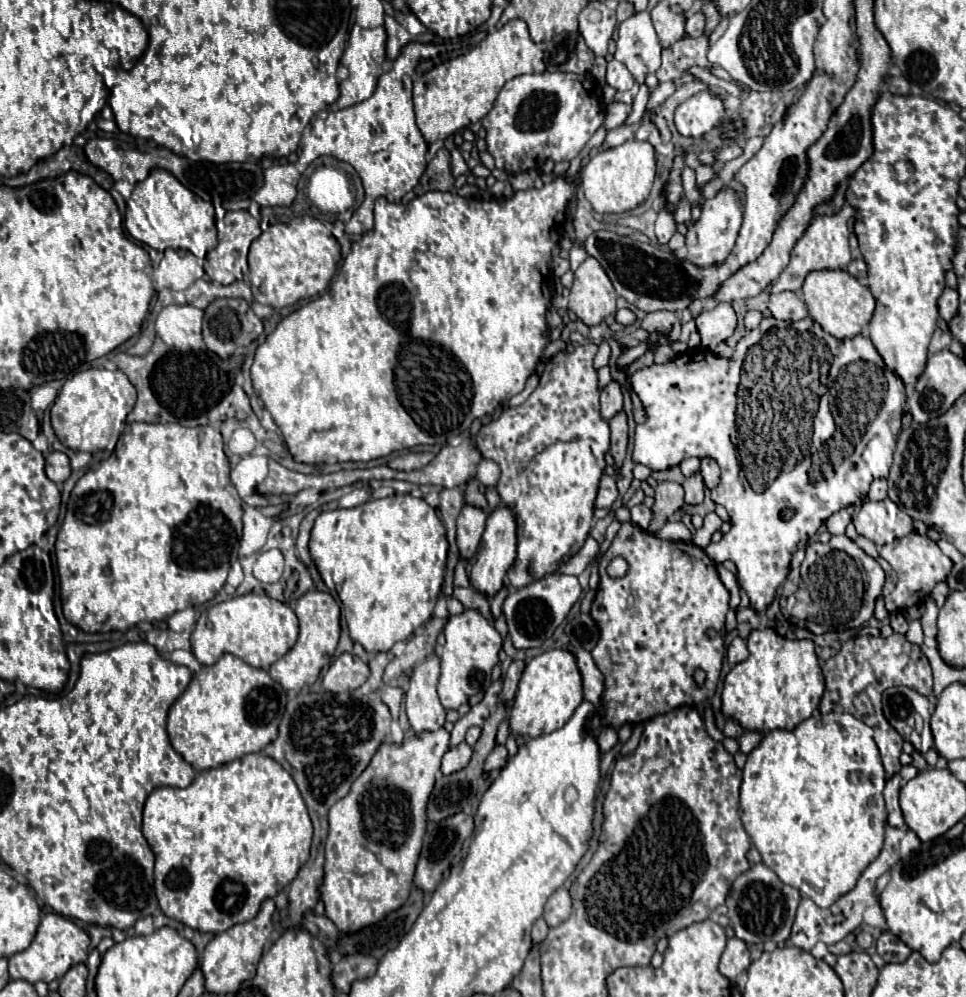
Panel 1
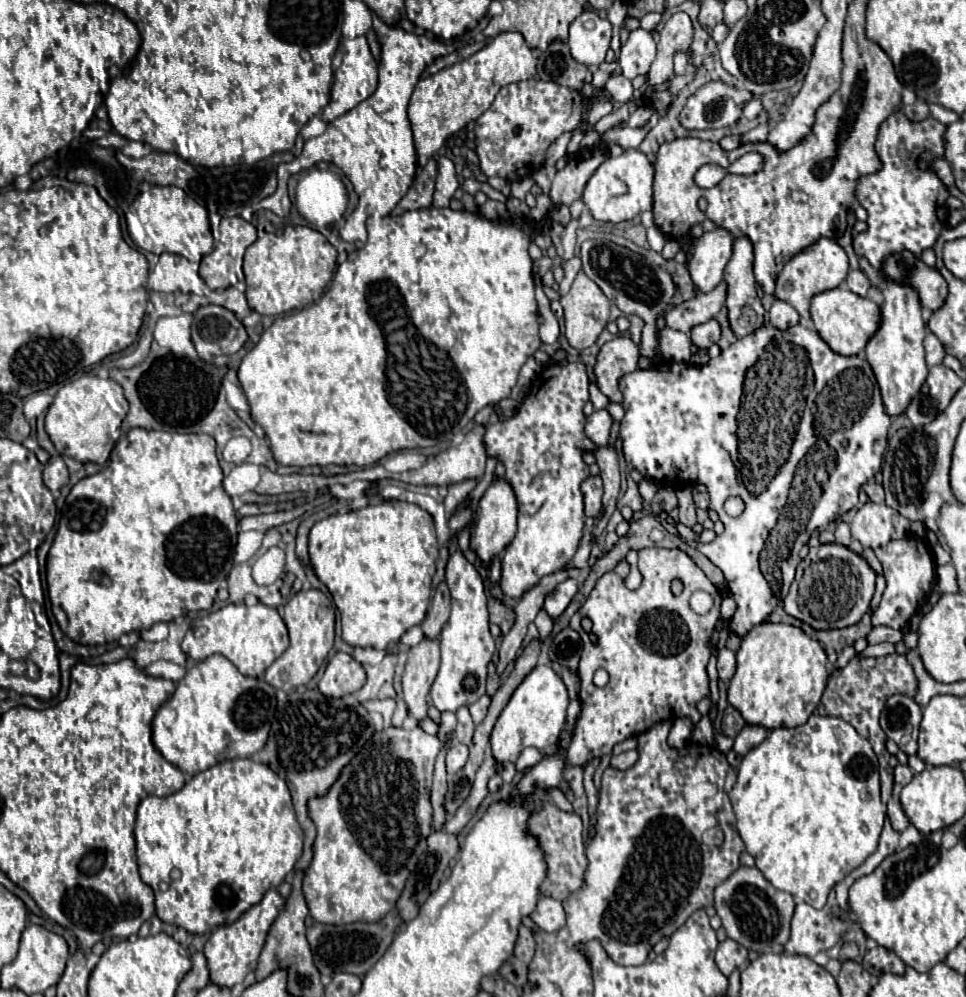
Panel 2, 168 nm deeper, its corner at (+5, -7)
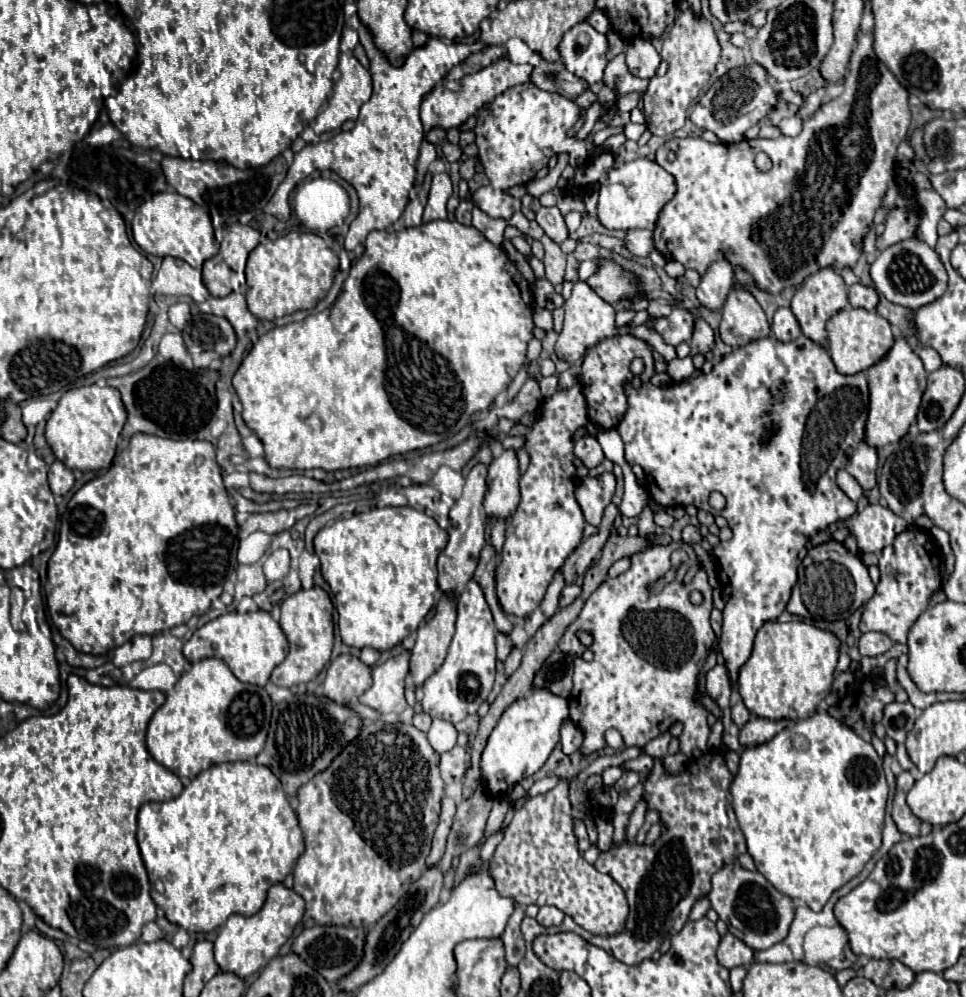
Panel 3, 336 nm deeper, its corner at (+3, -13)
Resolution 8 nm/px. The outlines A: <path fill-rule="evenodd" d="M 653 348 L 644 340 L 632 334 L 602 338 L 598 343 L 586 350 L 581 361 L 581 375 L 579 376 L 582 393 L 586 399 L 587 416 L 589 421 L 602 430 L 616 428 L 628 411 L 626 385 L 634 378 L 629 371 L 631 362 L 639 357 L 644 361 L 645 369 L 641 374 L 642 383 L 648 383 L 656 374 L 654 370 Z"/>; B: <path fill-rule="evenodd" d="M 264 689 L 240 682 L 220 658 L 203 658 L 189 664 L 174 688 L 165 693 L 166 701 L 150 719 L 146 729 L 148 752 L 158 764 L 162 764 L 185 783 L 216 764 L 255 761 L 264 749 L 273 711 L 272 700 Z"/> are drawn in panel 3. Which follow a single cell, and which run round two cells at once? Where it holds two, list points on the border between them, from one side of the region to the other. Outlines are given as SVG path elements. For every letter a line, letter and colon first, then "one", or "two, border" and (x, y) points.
A: one
B: one

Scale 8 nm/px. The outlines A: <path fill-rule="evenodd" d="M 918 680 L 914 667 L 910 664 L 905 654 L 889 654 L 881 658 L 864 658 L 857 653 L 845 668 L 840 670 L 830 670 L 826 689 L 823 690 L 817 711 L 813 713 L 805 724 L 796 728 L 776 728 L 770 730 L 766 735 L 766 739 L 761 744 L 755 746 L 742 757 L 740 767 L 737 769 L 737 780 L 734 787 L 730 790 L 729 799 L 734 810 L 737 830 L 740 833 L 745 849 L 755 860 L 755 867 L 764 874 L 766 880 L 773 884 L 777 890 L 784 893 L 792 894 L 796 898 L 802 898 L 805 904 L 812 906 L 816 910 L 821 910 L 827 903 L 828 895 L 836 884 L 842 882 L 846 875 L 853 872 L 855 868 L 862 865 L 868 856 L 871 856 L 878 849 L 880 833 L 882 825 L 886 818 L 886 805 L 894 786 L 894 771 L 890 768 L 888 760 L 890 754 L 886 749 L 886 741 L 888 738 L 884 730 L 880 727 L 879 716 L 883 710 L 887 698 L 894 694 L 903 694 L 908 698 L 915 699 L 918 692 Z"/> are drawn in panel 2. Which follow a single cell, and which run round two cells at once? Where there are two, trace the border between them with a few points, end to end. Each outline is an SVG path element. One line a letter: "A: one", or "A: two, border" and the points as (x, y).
A: two, border (816, 713), (842, 717), (869, 741), (878, 762), (880, 800), (885, 806)

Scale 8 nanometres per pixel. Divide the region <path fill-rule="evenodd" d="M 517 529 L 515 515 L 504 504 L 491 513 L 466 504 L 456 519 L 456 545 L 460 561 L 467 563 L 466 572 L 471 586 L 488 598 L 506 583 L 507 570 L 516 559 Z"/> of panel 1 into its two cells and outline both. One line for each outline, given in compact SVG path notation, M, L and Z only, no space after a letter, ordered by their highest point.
M464 505L456 519L456 545L460 561L469 562L469 558L477 551L487 520L487 511L475 506Z
M502 504L487 514L487 520L475 554L466 562L466 572L471 586L490 598L503 588L506 583L507 570L516 559L517 549L517 522L509 507Z

